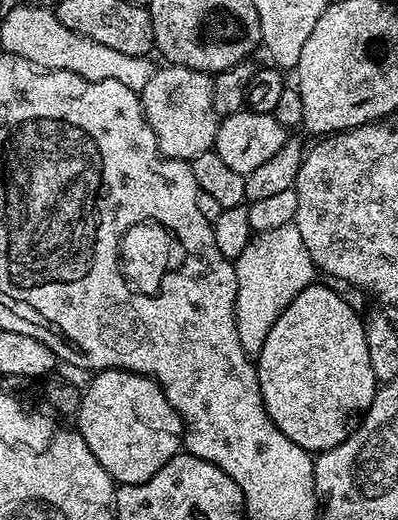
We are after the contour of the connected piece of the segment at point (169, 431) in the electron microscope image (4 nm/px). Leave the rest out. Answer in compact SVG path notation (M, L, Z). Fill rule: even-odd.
M106 368L90 379L76 410L75 419L76 431L80 432L87 442L91 454L104 466L114 481L122 480L122 485L125 486L137 486L150 479L162 467L163 462L174 455L173 432L180 433L183 428L181 417L174 412L171 402L167 402L161 385L152 376L127 372L124 368Z

